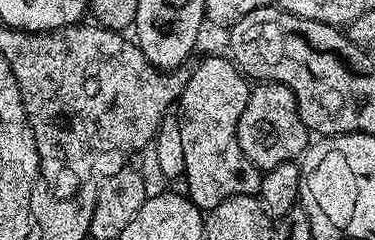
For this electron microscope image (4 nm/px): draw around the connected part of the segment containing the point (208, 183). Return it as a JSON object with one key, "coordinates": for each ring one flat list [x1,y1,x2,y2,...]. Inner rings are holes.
{"coordinates":[[210,55,207,59,202,59,186,76,186,88,182,91,180,100,180,142,184,145,184,176,185,190,188,197,203,212,209,213,221,202,228,201,229,198,237,195,257,196,262,184,263,172,244,157,240,149,238,140,238,122,240,113,244,113,244,105,248,105,252,87,245,75,234,66,229,58,221,59,218,55]]}

